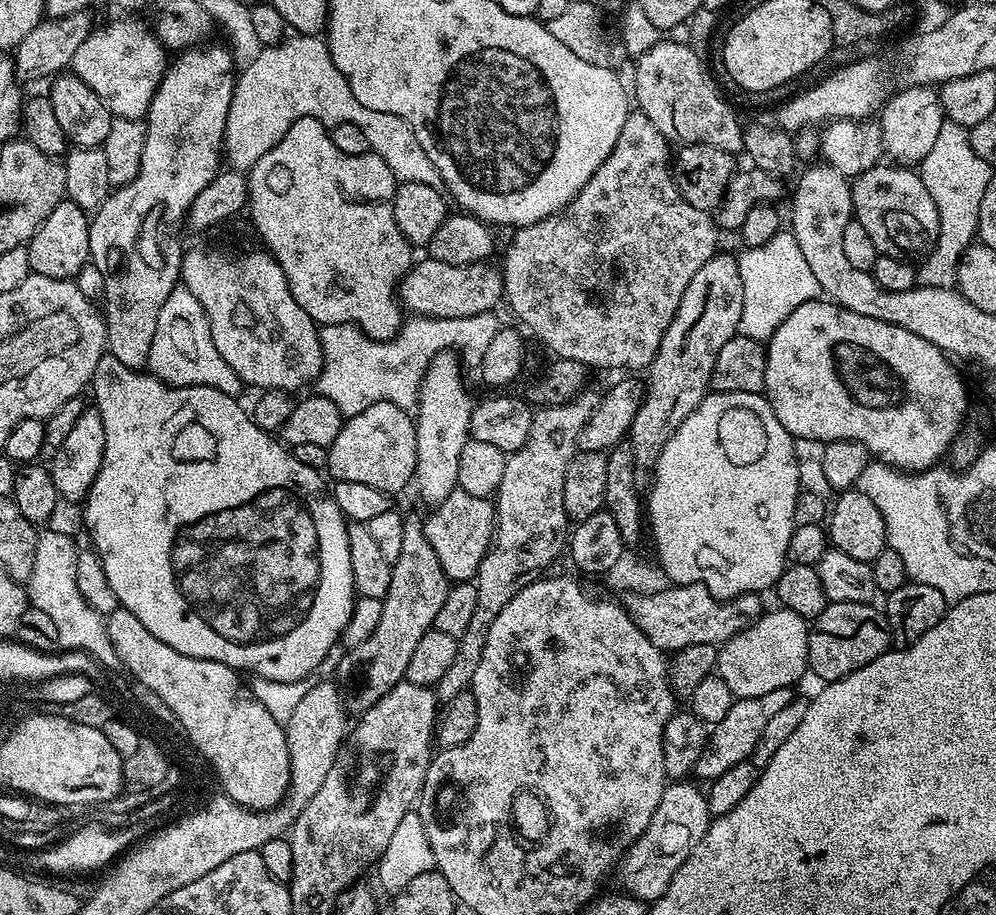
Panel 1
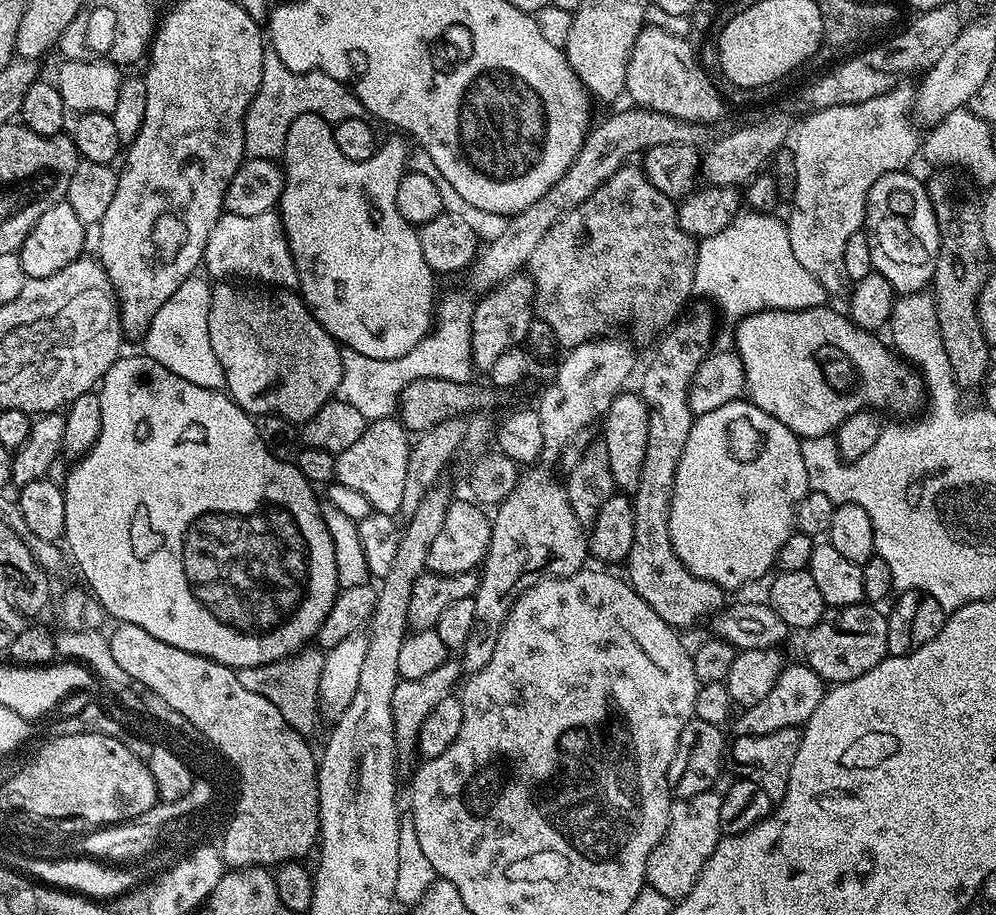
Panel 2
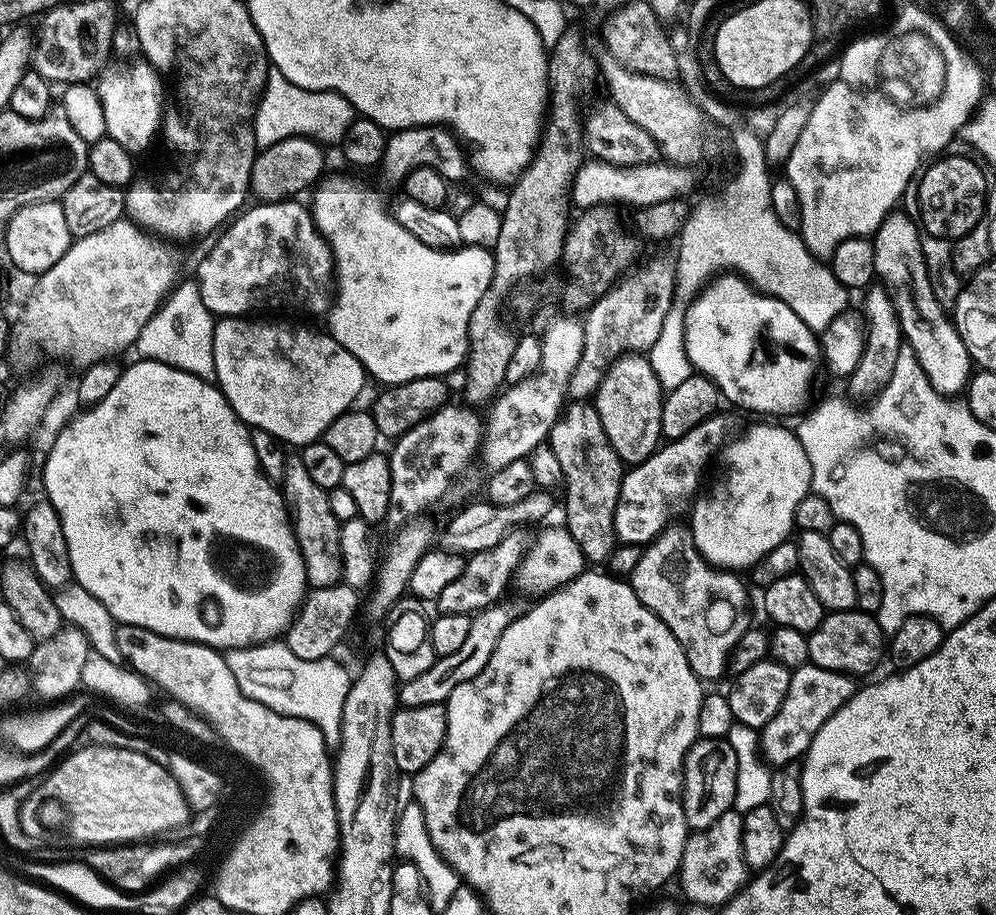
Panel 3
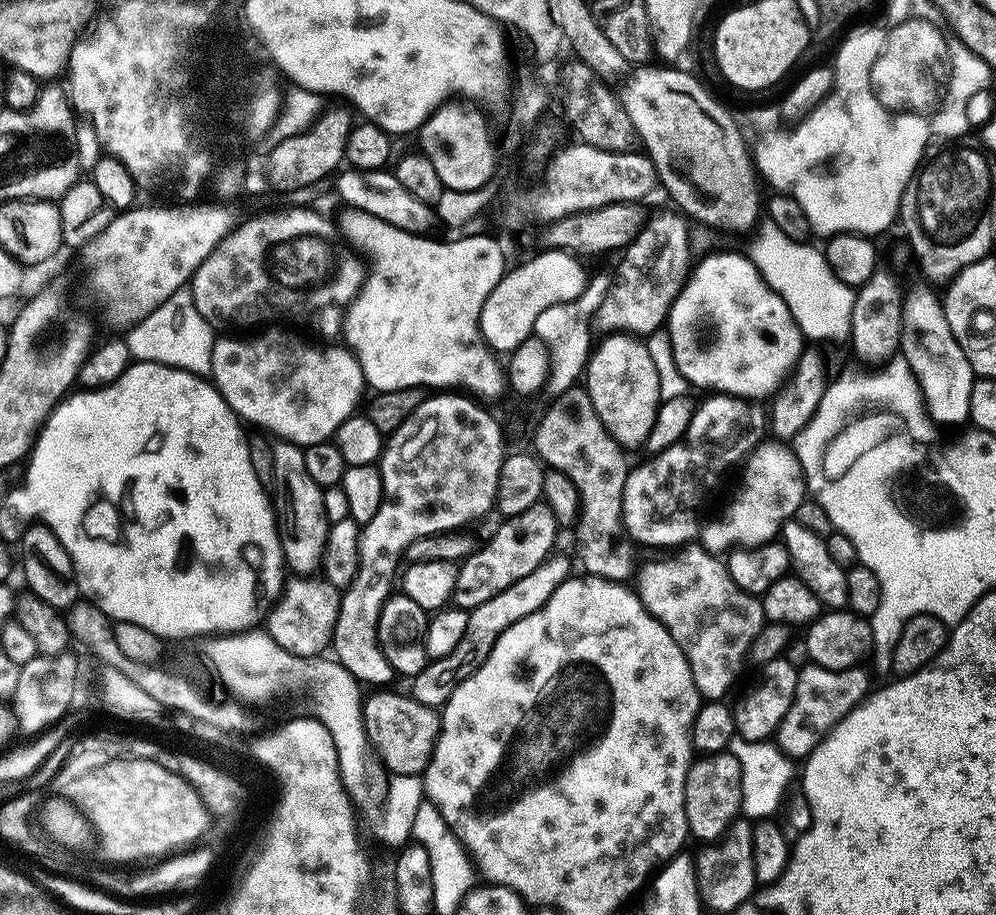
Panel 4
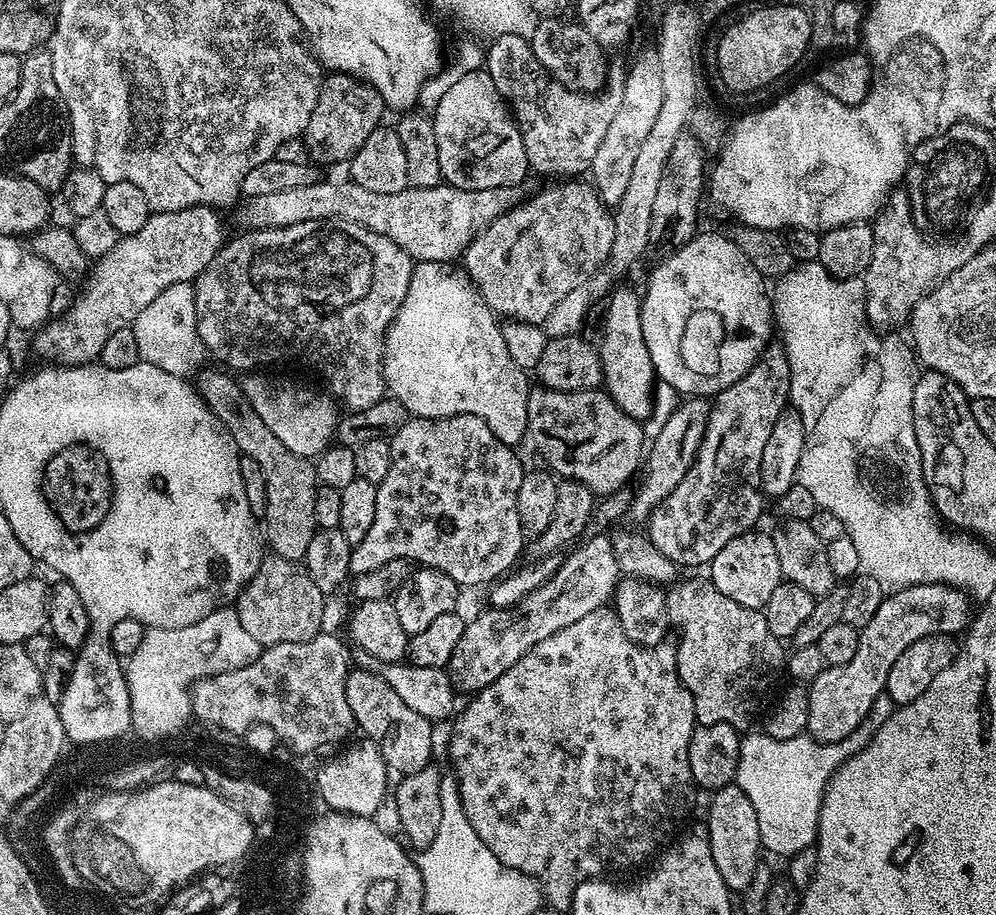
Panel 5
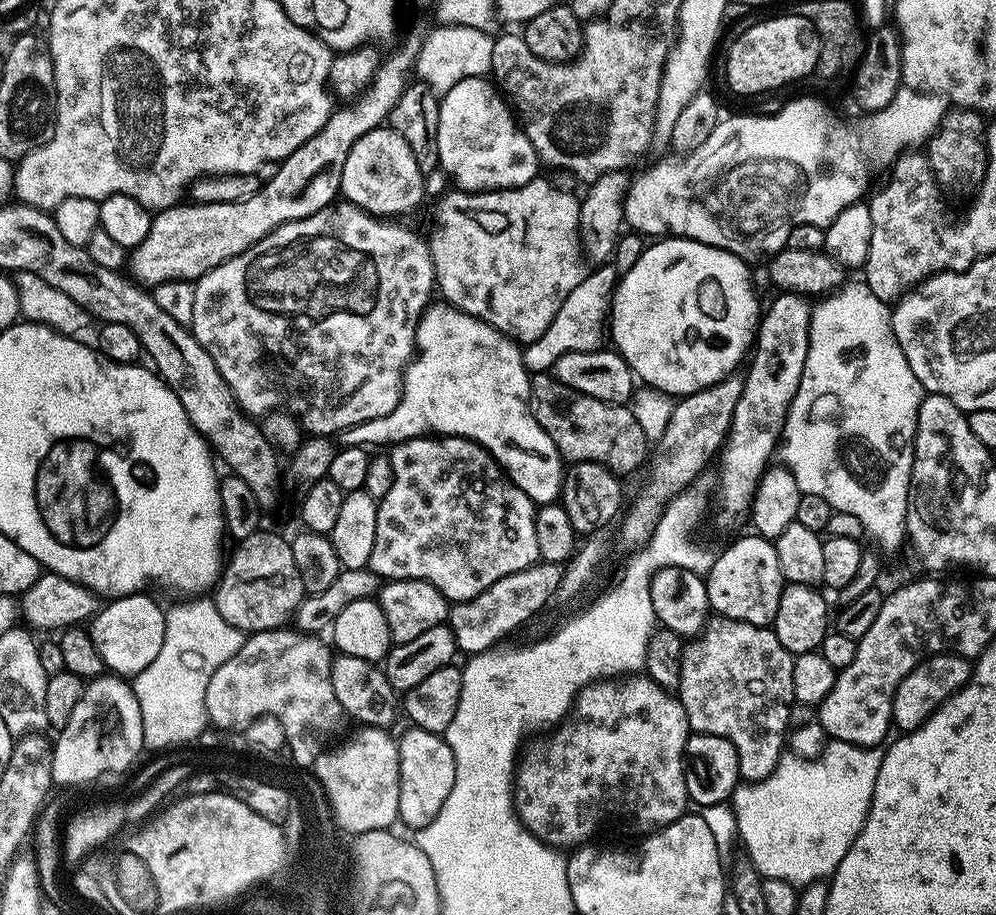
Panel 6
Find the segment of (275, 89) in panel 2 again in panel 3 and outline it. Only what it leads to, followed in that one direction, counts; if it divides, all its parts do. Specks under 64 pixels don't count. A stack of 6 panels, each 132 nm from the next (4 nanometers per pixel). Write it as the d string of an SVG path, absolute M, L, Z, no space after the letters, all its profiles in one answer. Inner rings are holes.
M269 71L264 93L256 107L256 147L269 148L291 136L302 136L321 145L339 145L346 130L357 119L358 113L342 94L337 92L315 92L302 86L294 86L281 72Z

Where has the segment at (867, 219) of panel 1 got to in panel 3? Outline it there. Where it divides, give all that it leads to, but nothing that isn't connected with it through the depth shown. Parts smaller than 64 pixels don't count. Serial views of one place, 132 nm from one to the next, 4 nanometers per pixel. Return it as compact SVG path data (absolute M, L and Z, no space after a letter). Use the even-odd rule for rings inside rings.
M893 210L880 223L880 229L872 240L872 267L879 283L894 302L907 345L915 350L932 384L947 396L963 393L974 371L974 361L958 334L953 317L949 313L947 316L945 305L934 298L920 230L907 211Z

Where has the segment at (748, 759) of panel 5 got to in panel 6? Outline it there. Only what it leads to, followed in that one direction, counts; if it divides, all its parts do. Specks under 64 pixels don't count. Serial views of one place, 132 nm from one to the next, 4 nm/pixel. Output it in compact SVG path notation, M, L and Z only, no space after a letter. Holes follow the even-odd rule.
M830 740L817 758L783 753L778 766L765 779L737 785L730 798L737 835L743 840L749 861L763 879L790 881L797 888L815 880L827 879L835 872L847 850L861 832L873 798L874 782L885 754L883 745L859 745Z

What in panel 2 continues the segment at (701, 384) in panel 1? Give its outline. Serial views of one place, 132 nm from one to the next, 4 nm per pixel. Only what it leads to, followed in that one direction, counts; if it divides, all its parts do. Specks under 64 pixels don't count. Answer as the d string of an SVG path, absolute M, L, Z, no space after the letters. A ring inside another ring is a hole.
M704 302L696 303L700 304L694 305L693 303L673 323L672 327L659 337L655 345L656 353L653 354L652 361L649 362L648 369L644 372L644 381L641 382L640 388L638 387L639 395L643 396L644 404L648 408L648 437L646 438L646 462L642 462L642 478L638 482L638 490L631 497L632 509L636 512L634 514L634 546L630 546L630 554L626 561L626 569L628 568L626 579L632 585L632 589L640 595L642 602L646 602L646 606L650 606L650 610L654 610L654 614L658 614L658 618L662 618L662 622L666 622L671 628L677 630L692 628L699 620L707 621L726 604L725 589L720 588L714 582L706 582L690 574L682 558L674 554L674 546L670 542L670 506L674 494L674 478L678 470L678 462L682 458L682 450L686 450L686 438L690 438L694 419L688 405L688 387L698 366L702 366L708 353L713 351L712 335L716 332L717 313L715 311L712 313Z

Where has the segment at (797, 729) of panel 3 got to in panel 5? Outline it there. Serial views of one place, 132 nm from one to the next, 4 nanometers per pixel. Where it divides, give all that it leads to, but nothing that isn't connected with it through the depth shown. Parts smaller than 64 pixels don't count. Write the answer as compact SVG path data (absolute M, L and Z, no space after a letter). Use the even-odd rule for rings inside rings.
M919 584L885 595L882 606L878 606L878 614L874 614L868 625L860 629L858 654L854 654L854 658L845 664L825 666L807 685L807 735L820 744L847 740L866 718L874 698L887 689L890 666L894 666L898 654L902 654L902 650L918 638L963 633L970 620L967 602L962 592L944 584Z

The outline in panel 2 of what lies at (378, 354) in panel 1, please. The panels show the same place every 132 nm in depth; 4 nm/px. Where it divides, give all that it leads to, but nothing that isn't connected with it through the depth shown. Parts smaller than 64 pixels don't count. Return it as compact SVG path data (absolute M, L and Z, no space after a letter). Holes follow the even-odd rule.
M466 288L462 292L454 290L445 297L443 295L434 314L432 331L397 360L367 358L351 350L345 351L341 355L342 382L339 383L337 399L353 406L365 420L371 422L391 417L397 409L401 392L414 381L444 378L447 381L469 383L474 373L471 322L475 303L475 295Z

